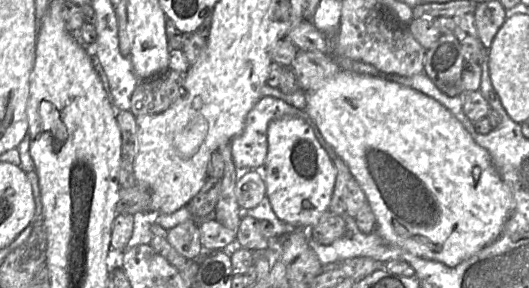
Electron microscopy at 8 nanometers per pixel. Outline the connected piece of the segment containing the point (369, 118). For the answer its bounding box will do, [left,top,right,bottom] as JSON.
[305,71,513,267]

